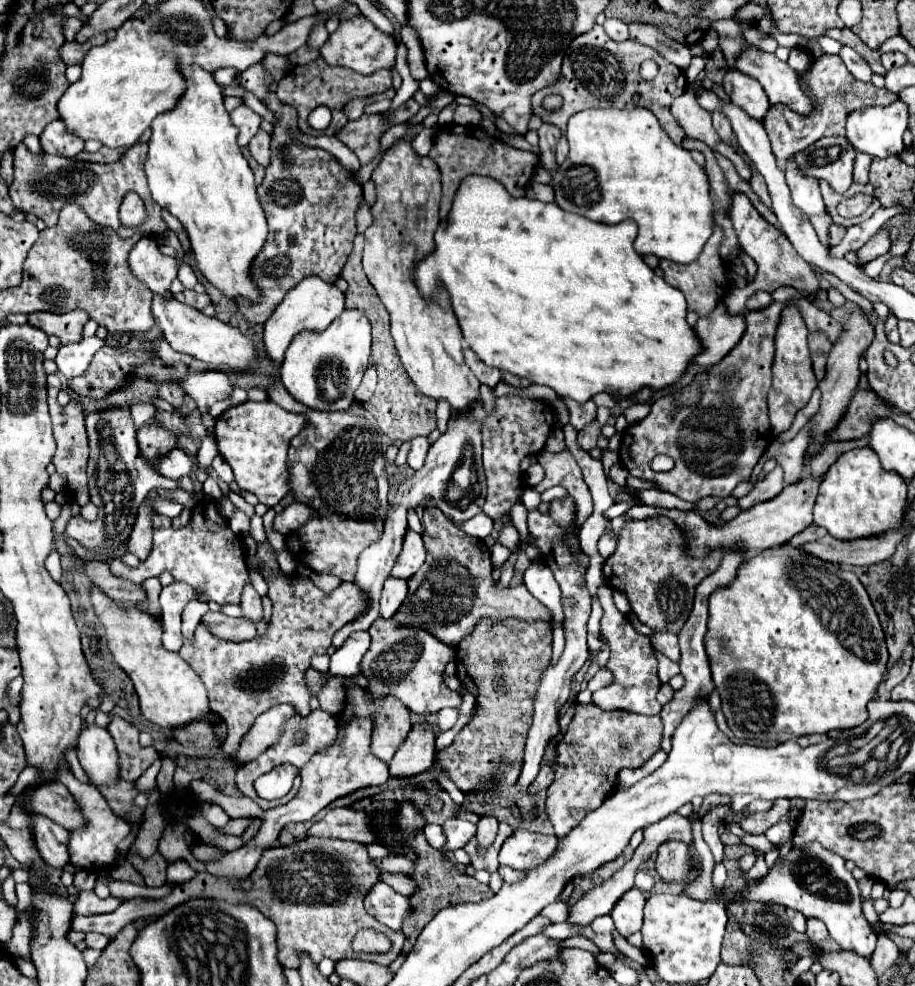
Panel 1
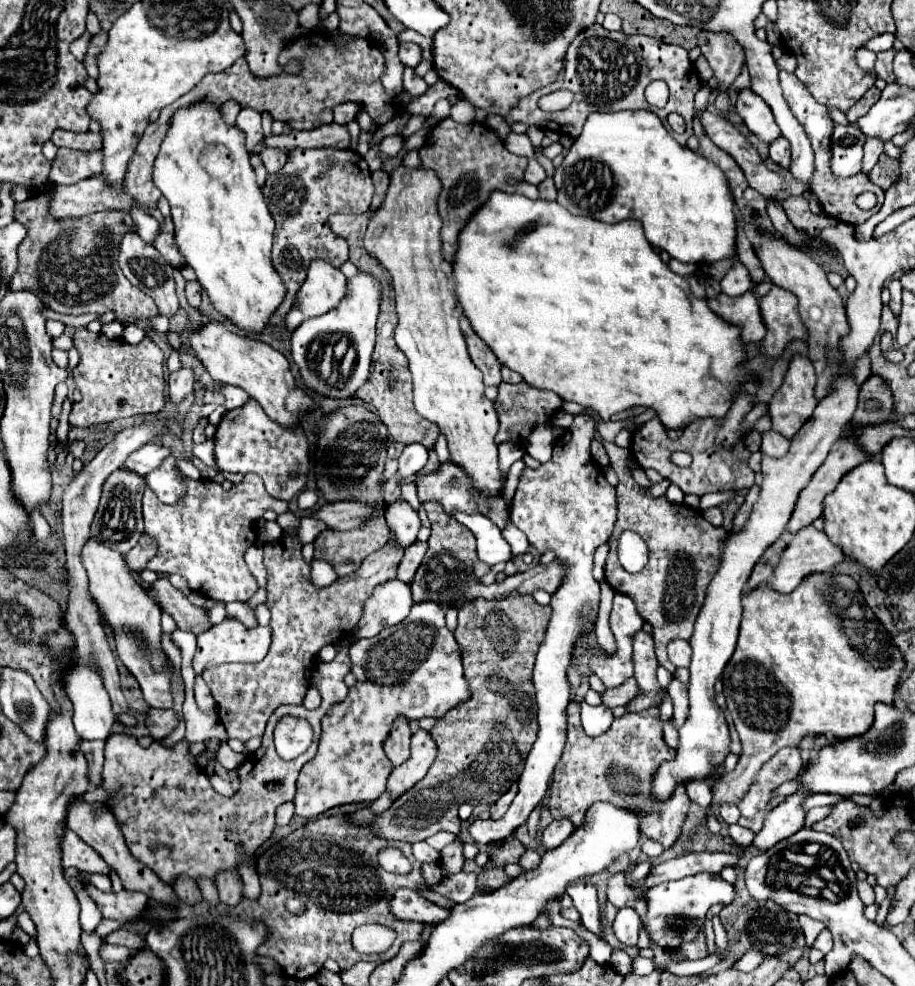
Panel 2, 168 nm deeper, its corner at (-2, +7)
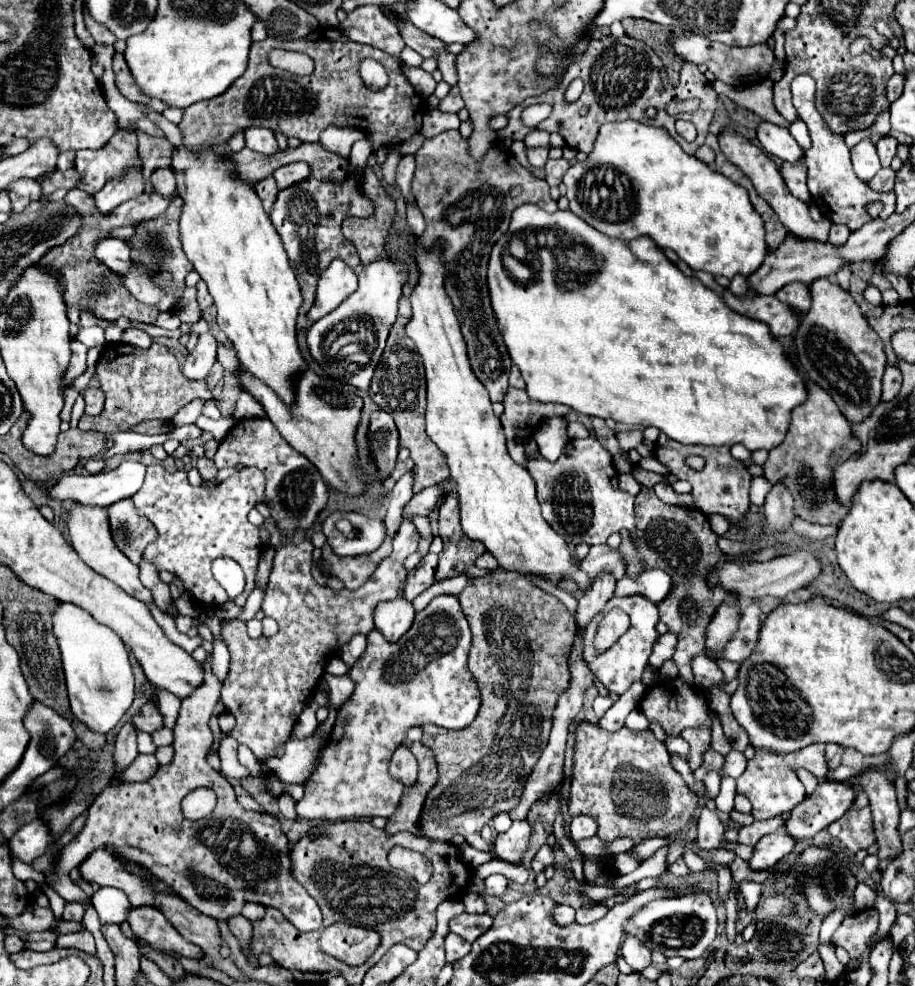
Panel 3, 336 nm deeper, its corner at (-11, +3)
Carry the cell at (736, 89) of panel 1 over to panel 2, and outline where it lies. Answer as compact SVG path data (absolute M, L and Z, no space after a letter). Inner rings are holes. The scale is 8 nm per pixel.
M752 89L738 91L736 111L742 117L742 121L746 123L746 127L754 135L758 135L762 141L772 143L780 135L780 129L770 113L770 105L766 105L762 101L762 97L758 97Z

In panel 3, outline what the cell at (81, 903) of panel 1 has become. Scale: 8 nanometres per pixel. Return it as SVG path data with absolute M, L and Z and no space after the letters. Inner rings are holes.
M157 907L131 909L127 915L127 921L135 937L145 941L155 951L179 953L195 961L201 961L205 957L197 945L193 945L191 941L187 941L175 931L175 927L167 921L167 917Z

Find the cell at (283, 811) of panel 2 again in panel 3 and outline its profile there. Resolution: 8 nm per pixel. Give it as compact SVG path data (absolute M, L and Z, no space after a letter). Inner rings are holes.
M283 793L279 797L279 811L283 817L287 819L297 819L297 813L295 813L295 803L293 803L293 797L289 793Z

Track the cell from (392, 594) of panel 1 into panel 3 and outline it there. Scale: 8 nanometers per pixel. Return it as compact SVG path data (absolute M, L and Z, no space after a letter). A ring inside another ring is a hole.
M397 597L395 601L385 601L375 609L375 627L389 643L399 641L411 629L413 619L415 609L403 597Z

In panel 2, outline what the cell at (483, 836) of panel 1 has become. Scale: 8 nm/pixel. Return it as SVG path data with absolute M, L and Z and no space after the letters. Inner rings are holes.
M512 785L512 787L508 789L508 793L504 793L504 797L498 799L498 801L490 807L490 817L492 817L492 819L502 819L504 813L508 811L508 805L510 805L512 799L514 799L514 795L516 795L516 785Z

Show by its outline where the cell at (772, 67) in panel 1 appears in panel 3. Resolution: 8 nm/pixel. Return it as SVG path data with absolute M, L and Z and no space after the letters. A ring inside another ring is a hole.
M797 75L791 81L791 93L793 93L793 105L799 113L799 117L809 127L809 135L813 139L811 149L805 151L805 163L807 163L807 187L809 187L809 193L815 201L815 205L819 207L819 211L831 223L847 225L851 231L857 231L865 223L871 221L871 215L867 213L867 205L873 201L879 201L883 205L879 219L887 219L891 213L895 212L895 193L893 191L889 191L889 193L871 191L865 181L857 179L857 175L851 169L851 157L849 157L845 139L831 133L815 109L815 81L807 75Z

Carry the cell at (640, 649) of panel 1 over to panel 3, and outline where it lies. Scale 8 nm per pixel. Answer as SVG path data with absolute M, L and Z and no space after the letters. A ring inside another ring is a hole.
M667 631L665 635L661 635L661 637L657 639L655 647L653 647L653 653L651 653L651 657L649 657L649 663L651 663L653 667L659 669L667 659L673 657L673 653L675 653L675 645L677 645L677 637L675 637L675 633Z

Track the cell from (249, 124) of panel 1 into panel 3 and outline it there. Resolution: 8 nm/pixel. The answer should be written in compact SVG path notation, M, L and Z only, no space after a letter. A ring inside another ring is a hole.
M251 127L245 131L245 143L247 149L261 153L261 155L275 155L279 151L279 145L275 141L275 135L269 129L259 129L259 127Z

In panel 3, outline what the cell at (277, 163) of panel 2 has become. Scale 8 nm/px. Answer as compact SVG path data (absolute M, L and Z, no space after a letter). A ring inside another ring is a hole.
M289 163L289 165L279 167L273 173L273 177L275 177L279 189L287 189L287 187L297 185L299 181L305 181L307 177L311 177L311 169L307 163Z

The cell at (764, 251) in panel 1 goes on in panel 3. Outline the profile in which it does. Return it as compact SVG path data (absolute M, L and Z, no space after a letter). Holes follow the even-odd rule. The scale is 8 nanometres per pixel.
M829 279L811 283L811 299L813 305L795 331L799 369L809 381L815 381L815 385L831 395L851 423L859 423L869 417L871 409L881 401L881 377L887 365L883 341L879 341L879 335L867 325L849 291Z

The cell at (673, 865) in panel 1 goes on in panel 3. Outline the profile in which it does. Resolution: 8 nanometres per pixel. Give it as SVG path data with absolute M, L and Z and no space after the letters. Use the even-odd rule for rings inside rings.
M581 723L577 727L575 743L575 767L567 811L571 817L589 815L599 823L597 837L603 843L611 843L619 837L631 837L641 843L657 835L669 825L669 817L691 813L697 809L697 795L689 791L683 777L671 767L667 747L653 735L653 731L635 733L627 727L609 733L597 725ZM627 785L651 785L651 817L635 815L635 805L641 805L641 795L629 793Z

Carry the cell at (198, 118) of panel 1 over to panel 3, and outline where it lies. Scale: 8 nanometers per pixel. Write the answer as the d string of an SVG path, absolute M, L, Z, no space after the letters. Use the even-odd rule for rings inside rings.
M205 145L205 151L201 155L193 155L185 147L175 149L173 153L177 189L185 201L181 215L183 251L195 265L195 271L201 275L201 279L207 283L217 307L217 325L231 341L241 367L269 385L285 401L285 405L291 407L295 403L295 379L307 369L307 363L295 339L295 321L303 303L301 291L297 285L297 277L287 261L283 243L275 233L271 219L263 211L255 189L235 179L231 173L231 165L227 165L227 161L223 159L225 157L211 151L211 145Z

